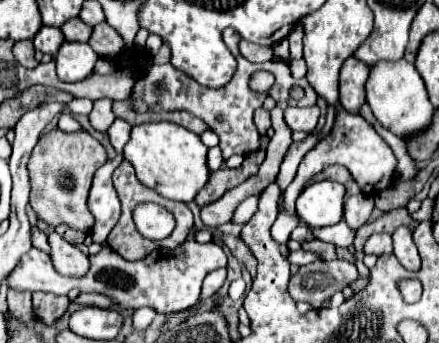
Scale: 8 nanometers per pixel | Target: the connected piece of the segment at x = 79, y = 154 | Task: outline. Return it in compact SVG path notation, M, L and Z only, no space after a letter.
M52 129L50 133L44 133L38 145L34 147L28 163L32 183L30 205L38 219L42 219L50 227L66 223L72 229L90 233L94 227L94 217L88 207L90 185L96 169L102 167L106 161L108 161L106 149L86 131L64 133L60 129Z

